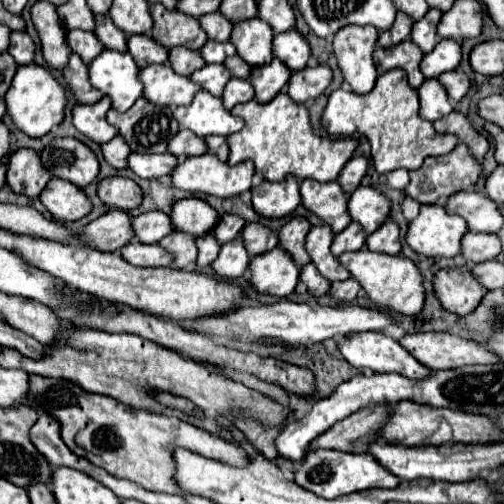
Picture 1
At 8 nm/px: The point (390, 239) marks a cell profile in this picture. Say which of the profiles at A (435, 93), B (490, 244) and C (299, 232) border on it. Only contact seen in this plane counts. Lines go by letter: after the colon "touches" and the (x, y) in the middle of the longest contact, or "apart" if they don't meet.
A: apart
B: apart
C: apart

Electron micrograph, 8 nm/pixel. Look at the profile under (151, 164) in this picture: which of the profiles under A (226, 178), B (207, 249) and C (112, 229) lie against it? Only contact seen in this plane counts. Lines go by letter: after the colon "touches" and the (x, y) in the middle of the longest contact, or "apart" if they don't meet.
A: touches (175, 167)
B: apart
C: apart

